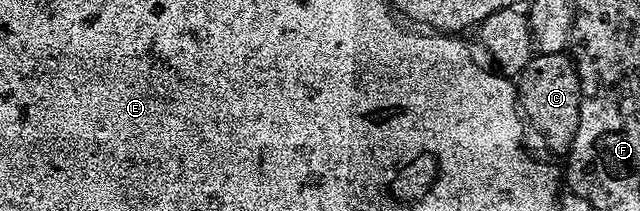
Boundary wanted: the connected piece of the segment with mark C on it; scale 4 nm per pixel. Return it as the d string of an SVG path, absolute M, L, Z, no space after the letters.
M536 52L529 64L517 74L517 100L524 118L539 128L544 143L553 152L560 155L571 152L577 123L581 123L583 88L574 60L566 52Z

